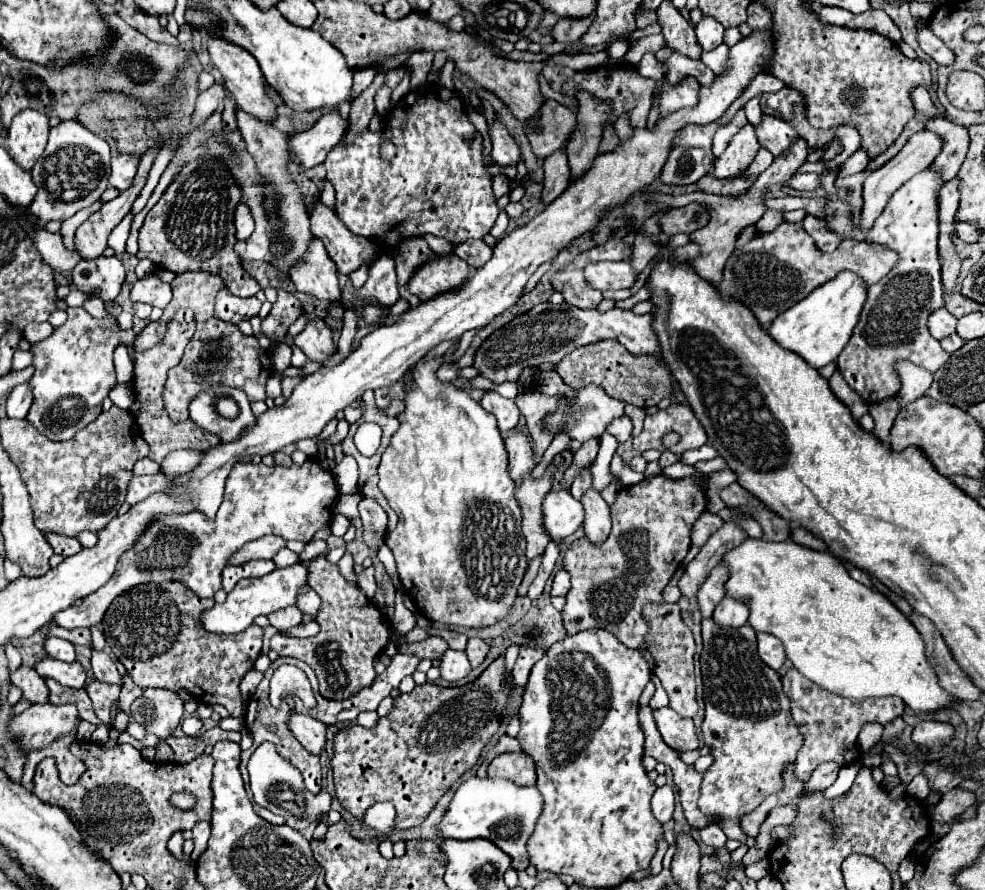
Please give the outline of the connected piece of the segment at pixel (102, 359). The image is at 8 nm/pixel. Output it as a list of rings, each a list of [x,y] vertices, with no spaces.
[[[69,308],[69,318],[63,326],[55,328],[53,334],[37,344],[31,344],[33,354],[33,376],[29,386],[33,388],[33,406],[29,410],[27,420],[41,430],[49,440],[69,440],[75,436],[77,430],[85,428],[101,414],[101,404],[107,398],[109,390],[115,386],[115,366],[113,366],[113,352],[121,344],[131,344],[135,340],[133,330],[121,330],[119,322],[111,316],[93,318],[83,308]]]

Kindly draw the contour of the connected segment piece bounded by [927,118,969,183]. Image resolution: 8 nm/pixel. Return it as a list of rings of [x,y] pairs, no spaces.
[[[933,118],[927,122],[927,130],[937,130],[937,134],[945,138],[945,146],[932,166],[941,172],[944,183],[947,183],[956,176],[967,156],[967,150],[969,150],[967,128],[953,124],[945,118]]]

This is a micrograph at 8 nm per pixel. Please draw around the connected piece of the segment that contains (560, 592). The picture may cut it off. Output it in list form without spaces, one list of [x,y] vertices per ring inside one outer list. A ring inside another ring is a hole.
[[[559,570],[553,578],[553,588],[551,588],[551,596],[567,596],[569,588],[571,588],[571,580],[569,580],[569,572],[567,570]]]

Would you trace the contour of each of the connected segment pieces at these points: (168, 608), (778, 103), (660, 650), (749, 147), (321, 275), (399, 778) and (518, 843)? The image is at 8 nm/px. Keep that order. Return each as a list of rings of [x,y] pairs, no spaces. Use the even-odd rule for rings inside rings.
[[[179,582],[133,586],[107,608],[103,616],[105,640],[139,688],[187,690],[197,702],[207,706],[221,704],[231,716],[243,716],[239,684],[261,654],[263,630],[253,624],[239,634],[209,634],[197,622],[201,610],[209,606],[213,606],[211,598],[199,598]]]
[[[783,88],[775,94],[765,94],[761,100],[761,110],[765,114],[773,114],[785,122],[789,122],[793,126],[793,130],[797,132],[799,138],[803,138],[807,142],[809,148],[819,148],[819,130],[813,130],[813,126],[809,126],[809,122],[805,122],[805,114],[801,110],[801,100],[805,102],[805,98],[801,98],[801,94],[797,94],[795,90]]]
[[[647,602],[643,610],[643,618],[649,626],[649,632],[639,646],[641,656],[647,660],[651,674],[655,674],[663,688],[669,694],[671,708],[679,712],[681,716],[693,718],[697,714],[697,700],[695,700],[695,676],[693,676],[693,654],[695,654],[695,640],[691,630],[681,618],[681,610],[677,604],[667,604],[667,602]]]
[[[743,126],[727,146],[727,150],[717,158],[713,176],[719,180],[733,180],[743,174],[743,170],[751,164],[751,160],[757,156],[757,138],[753,134],[753,126]]]
[[[317,238],[311,240],[309,252],[303,256],[303,260],[291,268],[291,280],[297,292],[331,304],[339,304],[341,300],[337,268]]]
[[[497,658],[475,682],[459,688],[443,688],[435,684],[415,686],[413,692],[401,694],[393,700],[393,708],[387,716],[377,720],[377,726],[363,728],[359,724],[349,724],[335,734],[333,740],[333,782],[335,794],[341,806],[351,812],[355,818],[363,820],[367,808],[375,802],[393,802],[397,816],[395,816],[395,830],[409,830],[419,826],[439,798],[453,786],[453,782],[467,772],[477,760],[483,746],[489,738],[497,732],[501,712],[509,700],[509,692],[513,690],[511,678],[509,684],[503,684],[505,676],[505,658]]]
[[[471,776],[465,780],[453,796],[453,802],[439,822],[441,832],[455,840],[485,838],[491,840],[511,858],[511,868],[525,870],[529,866],[527,840],[531,838],[537,818],[543,812],[543,796],[537,786],[517,786],[507,778],[479,778]]]

